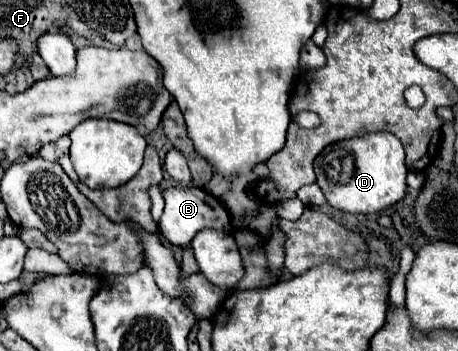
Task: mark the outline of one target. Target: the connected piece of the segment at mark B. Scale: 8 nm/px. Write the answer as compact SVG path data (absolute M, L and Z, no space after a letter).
M168 186L162 192L162 196L166 200L166 208L162 212L162 218L160 218L158 226L160 226L160 234L170 244L188 246L192 242L192 238L196 236L196 232L200 232L204 228L216 228L216 230L232 232L232 220L230 220L228 210L224 208L224 204L216 196L204 192L202 188L196 188L196 186Z

